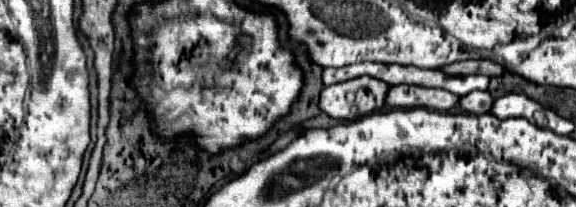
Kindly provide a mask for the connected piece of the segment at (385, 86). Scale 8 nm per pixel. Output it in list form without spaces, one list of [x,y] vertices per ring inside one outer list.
[[[357,77],[323,89],[319,107],[333,119],[359,119],[385,107],[391,85],[375,77]]]

